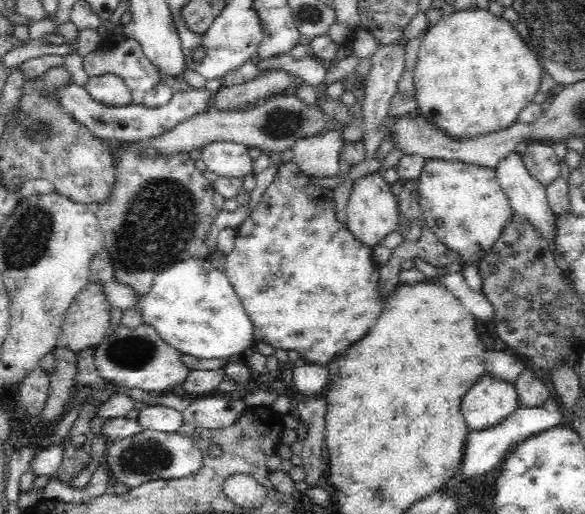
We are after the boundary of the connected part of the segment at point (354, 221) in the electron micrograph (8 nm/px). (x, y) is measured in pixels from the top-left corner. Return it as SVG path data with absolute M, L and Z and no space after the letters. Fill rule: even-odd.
M379 171L366 174L354 181L350 199L348 199L346 227L366 247L374 248L398 228L399 213L396 196L392 193L391 184L382 178Z

